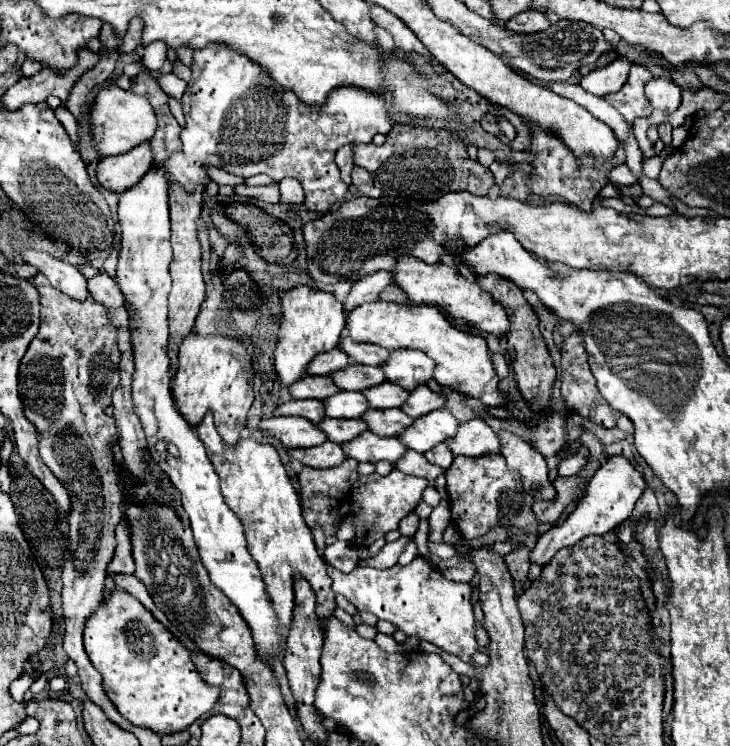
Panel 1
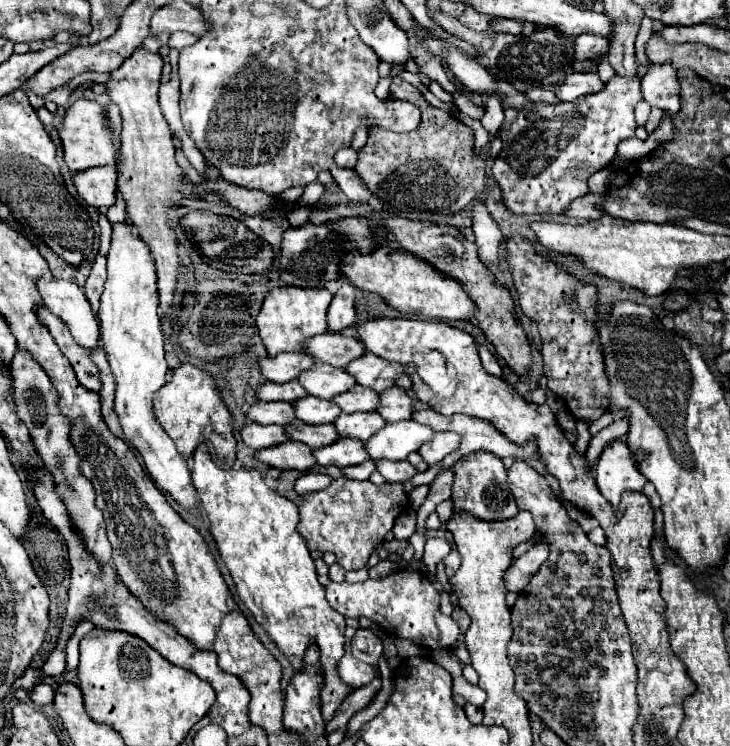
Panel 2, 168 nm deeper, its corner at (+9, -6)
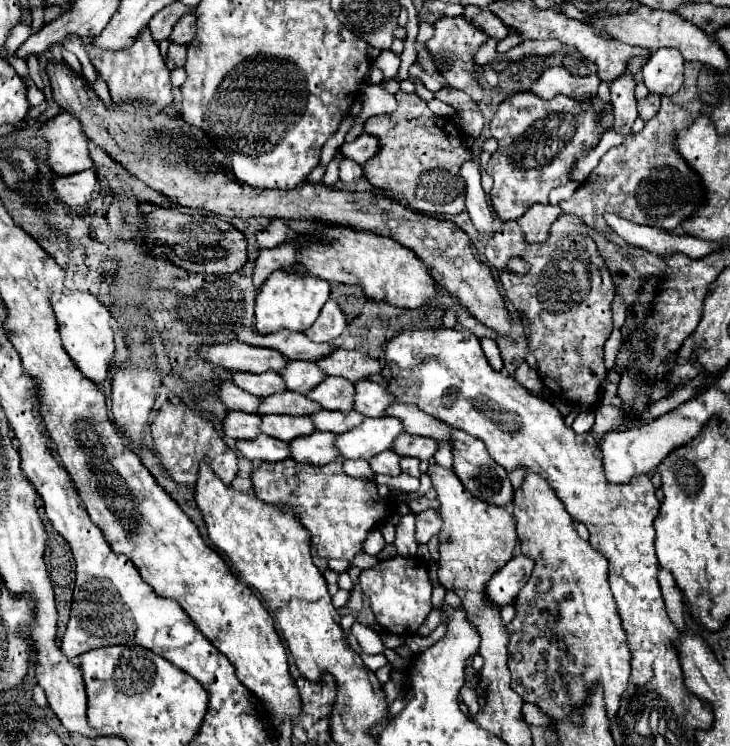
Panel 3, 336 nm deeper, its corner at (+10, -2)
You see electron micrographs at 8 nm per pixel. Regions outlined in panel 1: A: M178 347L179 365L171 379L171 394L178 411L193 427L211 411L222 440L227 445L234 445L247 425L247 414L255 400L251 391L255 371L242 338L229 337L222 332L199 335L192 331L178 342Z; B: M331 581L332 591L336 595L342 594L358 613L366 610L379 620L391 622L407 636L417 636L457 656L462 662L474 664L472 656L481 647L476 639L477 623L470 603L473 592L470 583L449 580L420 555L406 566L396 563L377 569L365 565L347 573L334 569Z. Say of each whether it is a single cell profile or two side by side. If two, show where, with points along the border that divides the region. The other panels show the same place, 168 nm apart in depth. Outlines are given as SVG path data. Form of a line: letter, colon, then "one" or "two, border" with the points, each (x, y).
A: one
B: one

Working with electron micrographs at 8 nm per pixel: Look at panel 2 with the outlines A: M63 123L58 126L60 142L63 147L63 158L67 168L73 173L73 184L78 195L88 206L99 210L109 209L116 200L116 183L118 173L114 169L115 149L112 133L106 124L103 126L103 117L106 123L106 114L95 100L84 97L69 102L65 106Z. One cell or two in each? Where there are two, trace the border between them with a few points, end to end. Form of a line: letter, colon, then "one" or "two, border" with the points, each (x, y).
A: two, border (113, 165), (91, 166), (73, 174)

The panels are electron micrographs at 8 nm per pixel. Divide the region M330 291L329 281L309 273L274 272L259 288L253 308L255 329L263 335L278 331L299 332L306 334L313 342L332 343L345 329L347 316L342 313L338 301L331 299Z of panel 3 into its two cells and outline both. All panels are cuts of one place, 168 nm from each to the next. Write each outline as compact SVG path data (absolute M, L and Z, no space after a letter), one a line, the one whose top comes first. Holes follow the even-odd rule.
M274 272L259 288L253 308L255 329L263 335L270 335L272 332L278 331L303 333L316 322L324 304L331 299L330 291L331 283L329 281L309 273Z
M329 299L320 311L316 322L303 333L310 337L313 342L332 343L334 339L341 336L340 334L345 329L346 317L345 313L342 313L338 301Z

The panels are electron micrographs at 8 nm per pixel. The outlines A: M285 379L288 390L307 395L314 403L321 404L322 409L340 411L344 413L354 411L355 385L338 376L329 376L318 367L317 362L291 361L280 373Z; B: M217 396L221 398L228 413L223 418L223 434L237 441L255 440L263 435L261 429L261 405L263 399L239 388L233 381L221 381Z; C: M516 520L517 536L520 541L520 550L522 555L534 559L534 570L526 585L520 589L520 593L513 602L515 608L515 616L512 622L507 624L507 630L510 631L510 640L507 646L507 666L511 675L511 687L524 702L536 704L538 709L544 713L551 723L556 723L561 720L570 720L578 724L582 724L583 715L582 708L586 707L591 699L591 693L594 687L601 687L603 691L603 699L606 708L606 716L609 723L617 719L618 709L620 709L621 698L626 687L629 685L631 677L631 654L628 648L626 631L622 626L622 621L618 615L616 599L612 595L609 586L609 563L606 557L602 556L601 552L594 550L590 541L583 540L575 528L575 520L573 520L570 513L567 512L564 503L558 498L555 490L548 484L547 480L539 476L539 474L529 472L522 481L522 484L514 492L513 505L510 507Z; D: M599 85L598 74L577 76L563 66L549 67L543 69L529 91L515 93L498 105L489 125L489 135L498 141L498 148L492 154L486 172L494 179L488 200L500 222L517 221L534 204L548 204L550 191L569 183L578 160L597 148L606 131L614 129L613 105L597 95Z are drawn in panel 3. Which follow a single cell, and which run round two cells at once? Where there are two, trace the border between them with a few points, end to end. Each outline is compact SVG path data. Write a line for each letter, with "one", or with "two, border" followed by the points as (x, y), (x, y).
A: two, border (328, 375), (312, 391), (306, 394)
B: two, border (229, 411), (233, 409), (251, 414), (259, 414)
C: one
D: two, border (528, 91), (545, 99), (558, 93), (577, 98), (597, 95)

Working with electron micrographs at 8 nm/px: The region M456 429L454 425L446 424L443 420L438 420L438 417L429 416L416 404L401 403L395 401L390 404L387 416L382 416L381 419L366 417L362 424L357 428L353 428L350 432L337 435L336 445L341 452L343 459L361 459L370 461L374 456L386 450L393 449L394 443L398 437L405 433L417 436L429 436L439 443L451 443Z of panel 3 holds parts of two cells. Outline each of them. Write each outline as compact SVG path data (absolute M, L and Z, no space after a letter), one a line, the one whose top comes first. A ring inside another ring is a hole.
M395 401L388 409L390 417L401 420L405 425L406 433L417 436L429 436L439 443L451 443L456 432L455 426L446 424L438 417L429 416L416 404Z
M366 417L350 432L337 435L336 445L343 459L370 461L374 456L393 449L398 437L406 433L405 425L395 417Z

